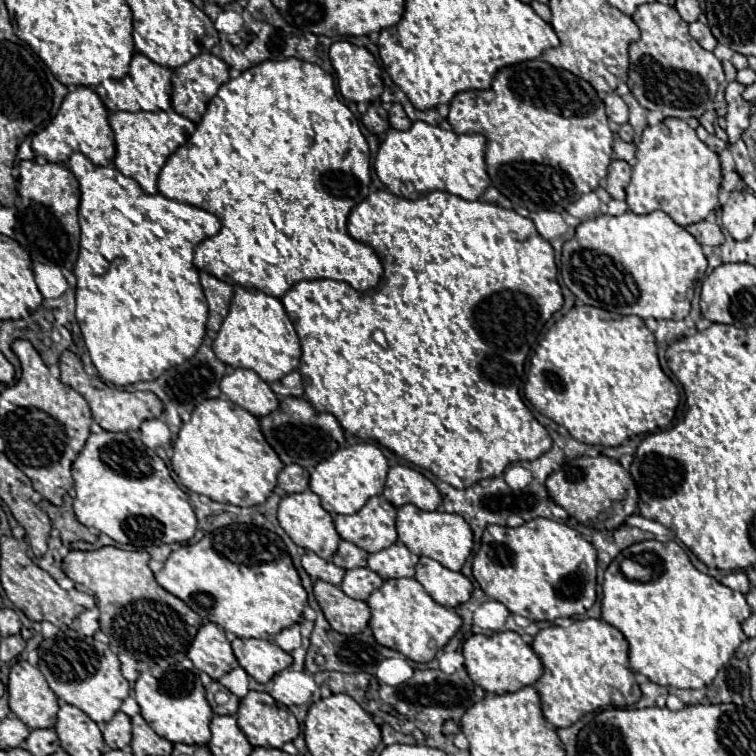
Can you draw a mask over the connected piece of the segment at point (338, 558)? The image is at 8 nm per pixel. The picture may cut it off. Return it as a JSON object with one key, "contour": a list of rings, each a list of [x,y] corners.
{"contour":[[[341,540],[337,552],[333,554],[333,564],[337,564],[339,568],[345,568],[345,570],[367,566],[367,552],[347,540]]]}

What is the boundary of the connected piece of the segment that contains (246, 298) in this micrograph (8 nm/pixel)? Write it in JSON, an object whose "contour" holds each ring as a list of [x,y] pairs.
{"contour":[[[233,286],[233,300],[229,304],[229,314],[225,316],[217,338],[213,340],[215,356],[233,366],[255,370],[265,382],[275,382],[299,366],[301,346],[295,328],[279,298],[267,296],[261,290]]]}

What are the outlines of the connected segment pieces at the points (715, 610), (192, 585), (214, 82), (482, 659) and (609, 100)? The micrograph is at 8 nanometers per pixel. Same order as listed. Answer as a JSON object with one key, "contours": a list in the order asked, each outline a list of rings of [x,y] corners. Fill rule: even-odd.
{"contours":[[[[645,540],[645,542],[637,542],[629,548],[625,548],[623,552],[619,552],[613,562],[607,566],[605,570],[605,580],[603,580],[603,602],[601,602],[601,618],[615,626],[617,630],[621,630],[621,634],[625,636],[625,640],[629,642],[629,668],[633,672],[639,672],[643,676],[647,676],[651,682],[659,684],[659,686],[671,686],[671,688],[701,688],[701,686],[709,686],[709,682],[713,682],[717,670],[729,662],[729,658],[735,654],[735,650],[739,648],[741,644],[741,636],[743,636],[743,630],[741,630],[741,622],[747,620],[751,616],[751,608],[749,604],[745,602],[745,596],[741,592],[735,592],[723,584],[719,584],[715,578],[707,576],[707,574],[701,574],[687,558],[687,554],[683,552],[683,548],[677,544],[677,542],[659,542],[659,540]]],[[[233,524],[213,534],[205,534],[195,544],[179,546],[169,554],[165,566],[155,574],[155,580],[173,596],[181,598],[203,620],[219,624],[225,632],[237,638],[263,638],[273,640],[283,628],[289,628],[301,620],[307,604],[307,592],[301,586],[301,578],[285,550],[283,540],[255,524]]],[[[199,54],[193,60],[189,60],[187,64],[173,70],[171,106],[177,114],[181,114],[197,124],[205,114],[207,102],[213,98],[213,94],[217,94],[219,86],[223,86],[225,82],[229,82],[229,68],[225,66],[225,62],[221,62],[221,58],[217,58],[213,54]]],[[[517,632],[473,634],[463,644],[463,656],[465,656],[465,668],[469,678],[485,692],[491,692],[491,694],[517,692],[523,686],[535,684],[543,674],[541,660],[533,652],[533,648],[521,640]]],[[[611,92],[611,94],[605,98],[605,112],[607,112],[609,120],[615,122],[615,124],[619,124],[619,126],[625,124],[625,122],[627,122],[627,116],[629,116],[627,104],[625,104],[615,92]]]]}

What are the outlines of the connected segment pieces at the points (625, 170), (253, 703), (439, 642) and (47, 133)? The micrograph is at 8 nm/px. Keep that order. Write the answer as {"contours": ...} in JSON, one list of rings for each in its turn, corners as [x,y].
{"contours":[[[[613,160],[607,170],[607,192],[617,198],[625,200],[625,188],[631,179],[632,168],[625,160]]],[[[257,692],[241,698],[237,724],[253,746],[281,748],[299,734],[299,722],[289,708],[279,704],[263,704],[257,700]]],[[[415,578],[385,580],[383,586],[367,598],[367,606],[371,610],[369,626],[375,640],[413,662],[431,662],[461,626],[461,616],[453,608],[437,604]]],[[[77,86],[71,90],[63,104],[53,118],[53,122],[37,132],[31,138],[31,148],[37,156],[43,156],[47,162],[67,162],[73,152],[85,154],[95,166],[109,166],[115,156],[115,142],[113,142],[113,130],[109,126],[109,112],[95,94],[95,90],[87,86]]]]}

